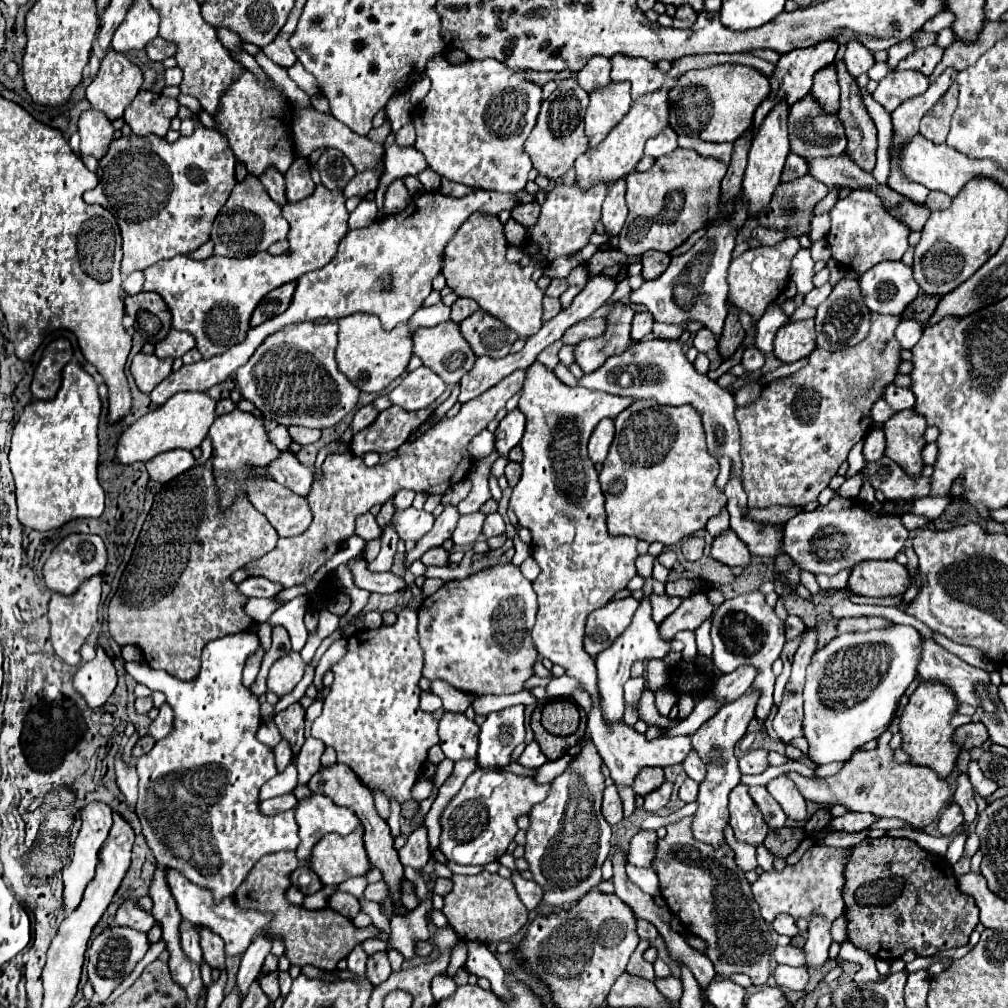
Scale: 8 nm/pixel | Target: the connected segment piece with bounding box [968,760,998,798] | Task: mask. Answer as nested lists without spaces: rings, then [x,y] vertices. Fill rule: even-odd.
[[[970,760],[970,764],[968,764],[968,776],[970,776],[970,782],[972,782],[974,790],[976,790],[982,798],[988,798],[988,796],[994,794],[996,788],[998,788],[994,782],[990,782],[988,778],[984,778],[984,774],[982,774],[980,766],[976,764],[976,760]]]

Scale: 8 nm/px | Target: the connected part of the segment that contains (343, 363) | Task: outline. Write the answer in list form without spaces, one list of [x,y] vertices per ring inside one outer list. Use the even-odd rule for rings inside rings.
[[[350,314],[348,318],[336,320],[338,324],[338,346],[336,346],[336,362],[338,370],[364,392],[380,392],[392,380],[396,380],[408,366],[412,356],[412,346],[408,338],[406,324],[398,324],[394,330],[386,332],[380,320],[372,314]]]

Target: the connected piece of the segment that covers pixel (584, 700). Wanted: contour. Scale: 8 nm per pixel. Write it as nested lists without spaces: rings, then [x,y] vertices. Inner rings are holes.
[[[577,689],[572,694],[572,698],[580,707],[582,707],[586,711],[587,714],[588,712],[590,712],[592,701],[588,692],[583,689]]]

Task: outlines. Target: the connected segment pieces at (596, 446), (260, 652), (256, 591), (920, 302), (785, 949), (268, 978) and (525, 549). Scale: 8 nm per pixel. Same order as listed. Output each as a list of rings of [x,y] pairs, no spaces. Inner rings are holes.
[[[604,418],[592,432],[590,444],[588,444],[588,452],[590,452],[590,460],[592,462],[604,462],[608,448],[612,444],[614,438],[614,420]]]
[[[258,646],[258,650],[254,654],[248,656],[248,662],[244,666],[244,686],[250,688],[258,676],[258,670],[260,670],[260,664],[262,664],[262,658],[264,658],[264,648]]]
[[[246,578],[244,582],[238,584],[238,592],[244,596],[256,596],[256,598],[272,598],[274,594],[278,594],[282,588],[278,584],[272,584],[270,580],[264,578]]]
[[[918,294],[918,298],[908,306],[908,310],[904,310],[902,318],[914,318],[918,322],[928,322],[936,310],[940,302],[940,296],[930,296],[930,294]]]
[[[776,946],[774,948],[774,960],[778,964],[788,964],[788,966],[804,966],[806,958],[804,958],[804,950],[796,948],[796,946]]]
[[[276,972],[262,976],[262,978],[260,978],[260,986],[262,986],[264,994],[266,994],[272,1002],[280,996],[280,988],[278,988],[278,974],[276,974]]]
[[[518,533],[514,536],[513,542],[515,554],[512,558],[512,563],[515,566],[520,566],[524,560],[531,556],[531,548],[530,545],[520,540]]]

